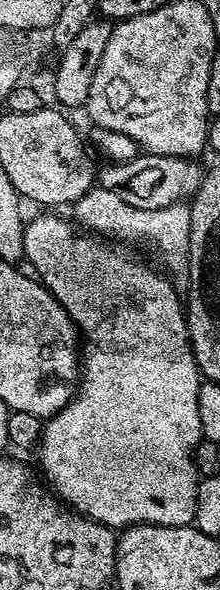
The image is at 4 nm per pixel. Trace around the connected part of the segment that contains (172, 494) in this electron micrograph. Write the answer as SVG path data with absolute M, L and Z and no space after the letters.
M42 212L39 218L29 219L25 223L24 254L25 261L30 261L29 269L40 279L43 286L49 290L52 297L70 313L70 319L78 327L84 345L80 350L80 378L69 402L63 405L51 418L45 419L42 427L40 445L37 447L38 462L46 473L45 481L52 487L53 493L63 503L77 509L79 514L85 514L93 522L111 528L138 526L142 522L157 526L185 526L194 517L194 488L198 486L200 477L194 463L194 445L201 442L200 412L196 409L196 396L200 392L203 379L196 360L194 350L190 347L190 334L186 330L186 312L183 299L178 299L169 277L161 269L149 266L146 262L134 258L134 254L122 244L116 246L97 246L95 235L79 228L69 217L61 218L58 212Z

